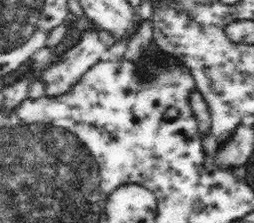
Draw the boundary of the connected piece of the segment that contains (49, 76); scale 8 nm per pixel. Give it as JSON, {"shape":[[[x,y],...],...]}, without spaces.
{"shape":[[[96,25],[92,31],[85,31],[78,43],[69,48],[58,63],[43,72],[41,80],[45,82],[45,97],[56,98],[67,94],[93,64],[105,58],[115,42],[113,34]]]}

